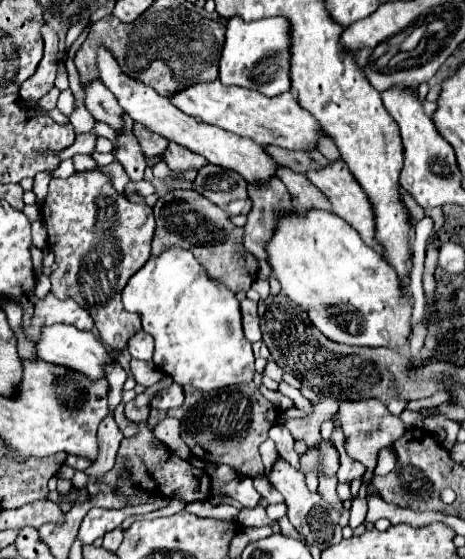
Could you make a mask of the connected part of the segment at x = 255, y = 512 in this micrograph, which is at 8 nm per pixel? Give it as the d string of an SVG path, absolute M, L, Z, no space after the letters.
M264 506L242 508L240 514L238 514L238 522L240 522L242 526L268 526L268 524L272 524L272 526L274 526L274 532L280 532L278 524L276 524L276 522L270 522L270 518L268 518Z

